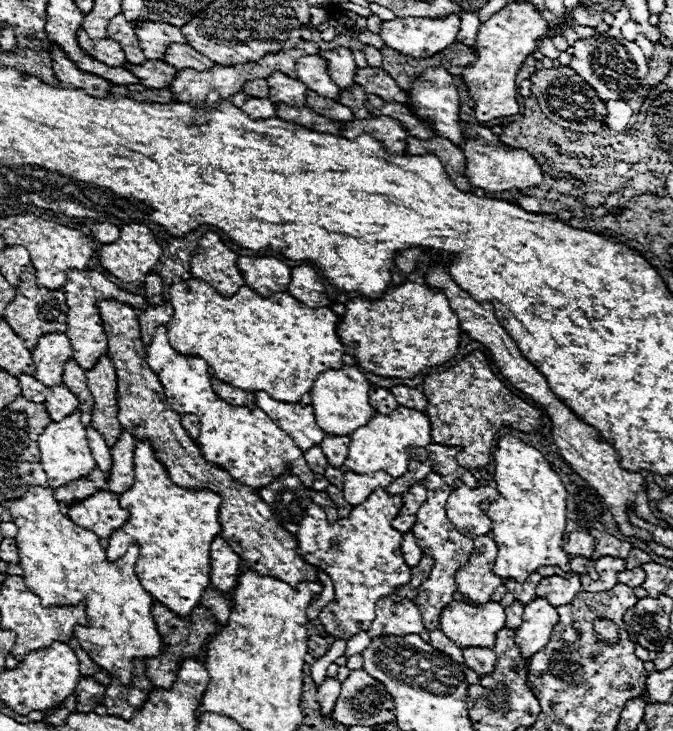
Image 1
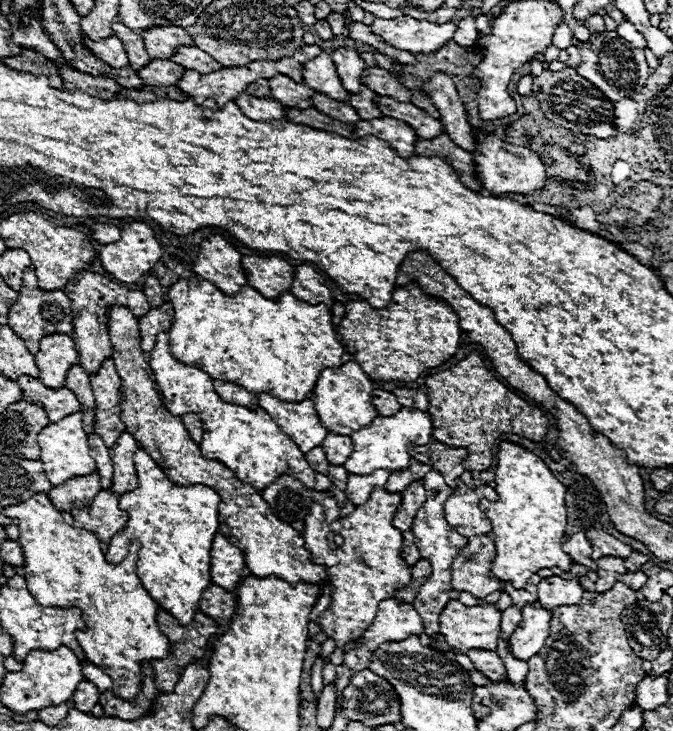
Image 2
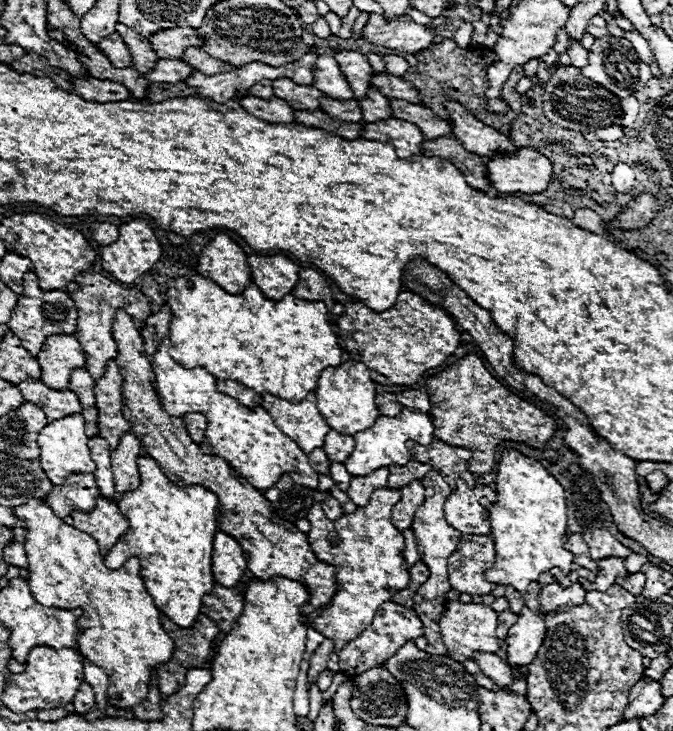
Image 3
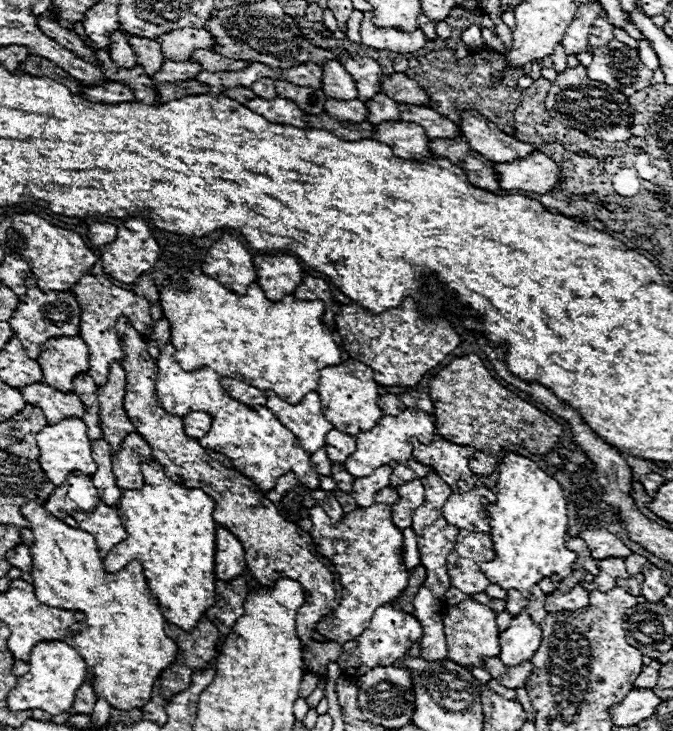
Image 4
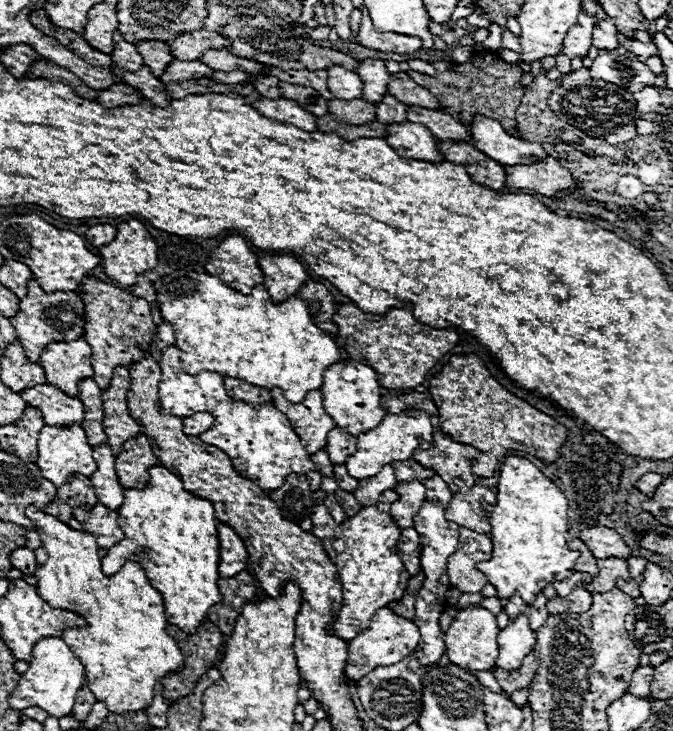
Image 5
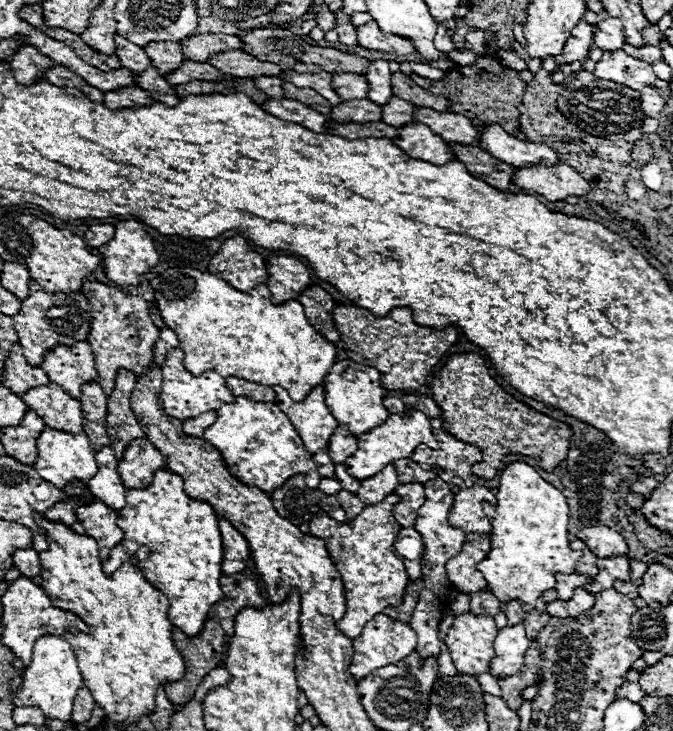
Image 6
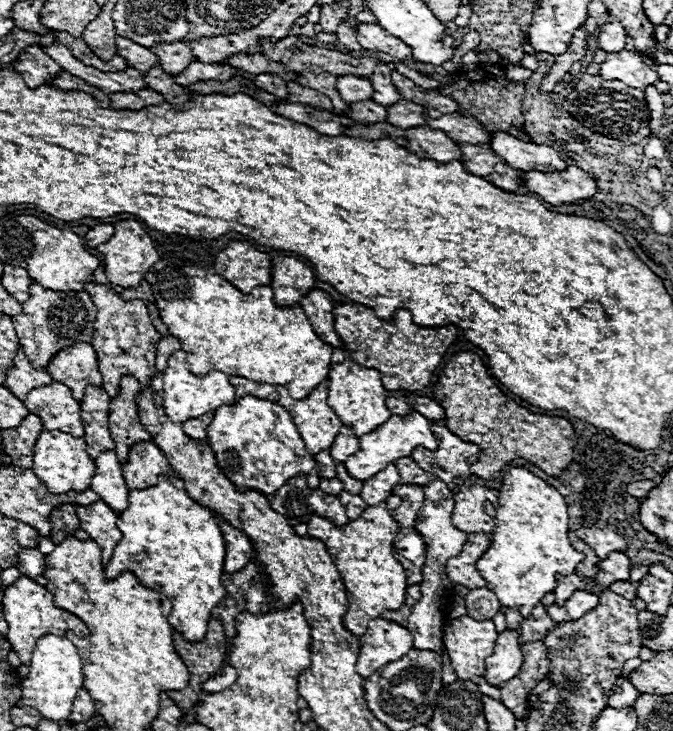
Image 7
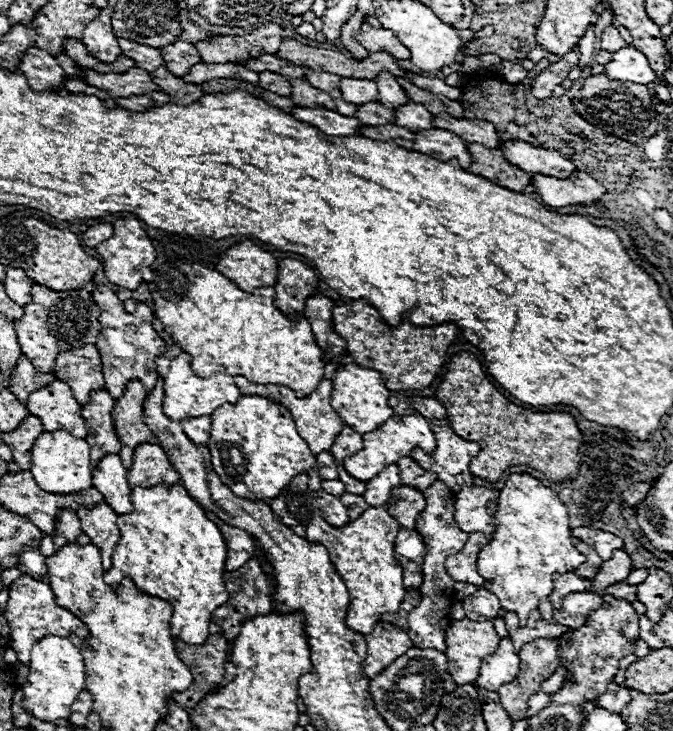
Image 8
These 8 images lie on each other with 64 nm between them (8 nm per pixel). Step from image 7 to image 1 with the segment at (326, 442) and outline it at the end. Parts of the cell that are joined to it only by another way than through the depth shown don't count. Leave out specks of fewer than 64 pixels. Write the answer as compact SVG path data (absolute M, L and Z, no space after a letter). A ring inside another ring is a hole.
M256 392L256 406L272 416L272 420L276 420L276 424L280 424L280 428L284 428L292 440L296 440L302 452L320 444L326 436L316 424L310 394L306 394L300 402L288 404L270 398L266 392Z

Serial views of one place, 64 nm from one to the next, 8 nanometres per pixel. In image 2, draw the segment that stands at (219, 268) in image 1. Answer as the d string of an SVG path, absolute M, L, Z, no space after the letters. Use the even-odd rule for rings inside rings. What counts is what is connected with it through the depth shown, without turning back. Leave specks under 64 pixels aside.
M216 234L202 242L194 272L212 282L224 294L236 294L242 286L248 284L240 260L242 254L224 236Z

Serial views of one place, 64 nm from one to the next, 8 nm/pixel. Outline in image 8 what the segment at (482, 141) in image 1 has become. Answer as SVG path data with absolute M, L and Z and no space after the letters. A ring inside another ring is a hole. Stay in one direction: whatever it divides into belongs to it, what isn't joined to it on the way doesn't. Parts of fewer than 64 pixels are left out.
M576 172L568 180L560 180L560 178L556 180L552 176L532 174L532 186L534 192L540 196L540 200L554 208L568 206L568 204L598 202L606 194L606 188L586 172Z

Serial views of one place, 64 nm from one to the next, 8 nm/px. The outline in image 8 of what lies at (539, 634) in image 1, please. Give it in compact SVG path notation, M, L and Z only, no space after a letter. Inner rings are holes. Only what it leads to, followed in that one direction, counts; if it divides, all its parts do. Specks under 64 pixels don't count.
M510 638L500 640L498 650L492 656L486 656L482 660L482 668L476 678L478 688L486 688L490 692L498 692L500 686L512 682L518 674L520 658L512 646Z

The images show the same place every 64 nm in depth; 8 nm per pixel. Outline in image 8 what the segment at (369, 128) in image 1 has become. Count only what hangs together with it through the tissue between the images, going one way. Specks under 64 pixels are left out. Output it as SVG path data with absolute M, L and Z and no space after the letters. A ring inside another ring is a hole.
M422 130L414 138L414 150L426 156L432 156L440 162L448 162L458 158L458 162L468 168L472 164L472 156L468 152L468 142L460 136L446 130Z

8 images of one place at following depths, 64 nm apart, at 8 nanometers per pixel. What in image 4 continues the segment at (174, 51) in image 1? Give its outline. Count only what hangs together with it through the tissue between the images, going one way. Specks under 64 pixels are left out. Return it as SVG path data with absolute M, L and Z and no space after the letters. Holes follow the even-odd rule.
M196 50L192 54L192 62L202 64L202 68L208 72L236 72L240 68L248 68L248 64L250 64L244 60L224 58L220 54L216 54L214 50Z

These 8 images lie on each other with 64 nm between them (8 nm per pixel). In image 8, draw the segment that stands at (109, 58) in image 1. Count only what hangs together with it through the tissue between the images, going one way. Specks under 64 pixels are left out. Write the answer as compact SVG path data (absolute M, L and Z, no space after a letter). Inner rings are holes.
M118 40L120 48L122 48L122 54L124 56L130 56L134 62L136 62L136 68L142 68L146 72L154 72L156 68L164 66L164 58L162 58L162 52L158 48L152 48L152 46L146 46L146 44L136 44L132 40Z

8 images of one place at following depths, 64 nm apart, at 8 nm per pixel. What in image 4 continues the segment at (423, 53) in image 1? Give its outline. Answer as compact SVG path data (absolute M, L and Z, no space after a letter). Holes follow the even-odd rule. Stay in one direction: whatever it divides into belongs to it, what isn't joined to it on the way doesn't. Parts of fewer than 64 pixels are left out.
M364 12L364 20L360 26L362 44L376 50L392 50L398 54L408 54L424 48L428 44L428 38L422 30L416 32L402 32L396 28L376 28L372 24L372 12Z

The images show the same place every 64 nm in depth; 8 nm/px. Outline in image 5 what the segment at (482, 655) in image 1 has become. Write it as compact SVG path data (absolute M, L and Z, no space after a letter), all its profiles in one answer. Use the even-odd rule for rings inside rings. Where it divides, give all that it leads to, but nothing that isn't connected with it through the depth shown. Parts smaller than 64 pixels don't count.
M530 652L530 654L524 658L522 668L512 670L512 672L504 672L504 670L500 670L500 668L492 668L492 674L494 674L496 680L502 684L502 690L504 690L506 694L512 694L514 690L528 688L530 682L534 680L534 676L536 676L536 670L538 670L538 662L536 662L534 652Z

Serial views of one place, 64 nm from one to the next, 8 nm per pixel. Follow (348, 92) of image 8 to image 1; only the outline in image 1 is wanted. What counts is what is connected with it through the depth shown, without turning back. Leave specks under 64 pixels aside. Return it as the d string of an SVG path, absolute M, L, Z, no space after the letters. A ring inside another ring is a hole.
M302 56L296 64L298 78L304 82L310 90L320 92L320 96L334 98L340 96L340 86L332 82L330 72L328 72L328 62L322 56Z

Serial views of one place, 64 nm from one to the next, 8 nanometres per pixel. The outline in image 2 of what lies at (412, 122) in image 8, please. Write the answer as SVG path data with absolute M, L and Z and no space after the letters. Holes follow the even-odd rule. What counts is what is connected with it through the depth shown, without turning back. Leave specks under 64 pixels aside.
M364 86L360 94L350 94L348 104L352 104L352 106L356 108L356 112L358 112L358 116L360 116L362 120L372 120L372 116L382 116L378 104L374 102L376 96L378 96L376 92L372 92L370 88Z

